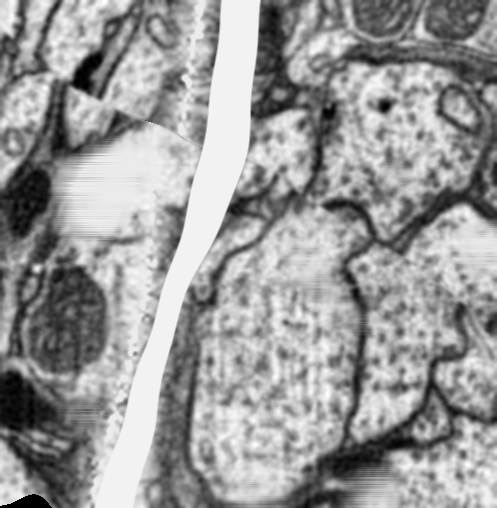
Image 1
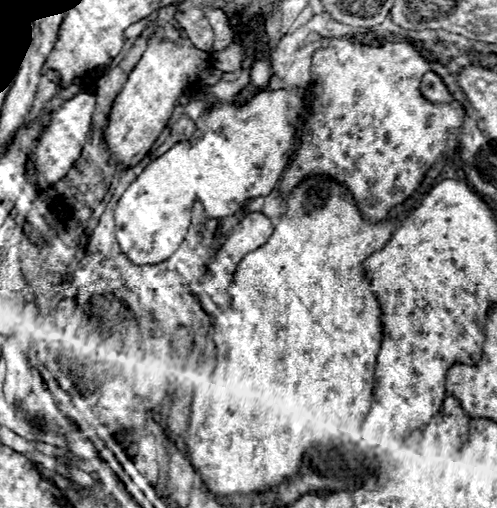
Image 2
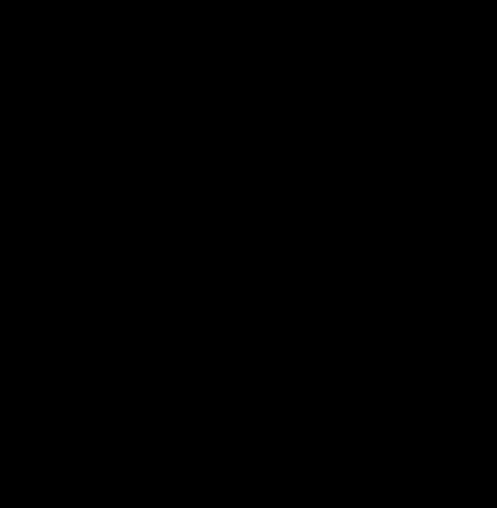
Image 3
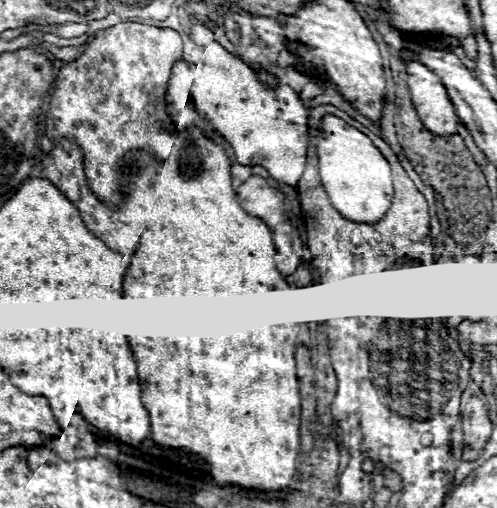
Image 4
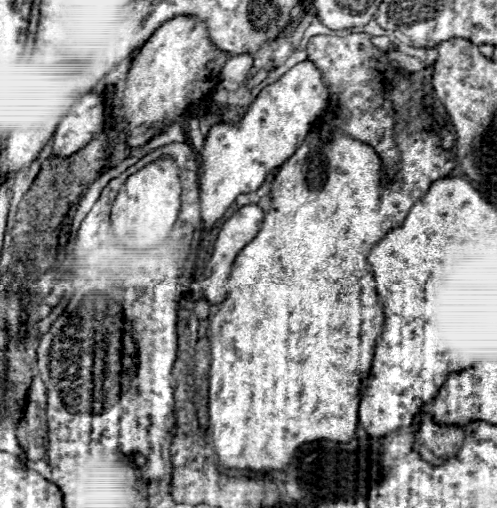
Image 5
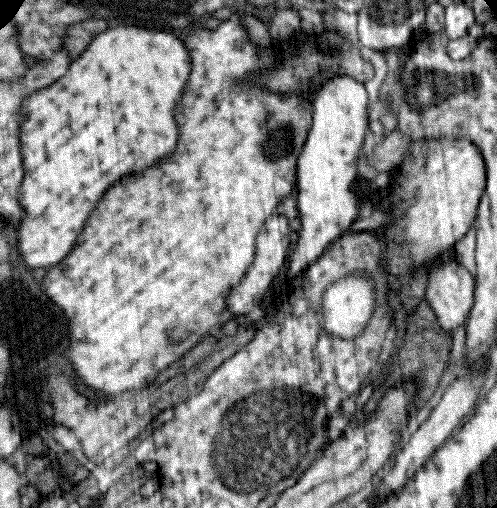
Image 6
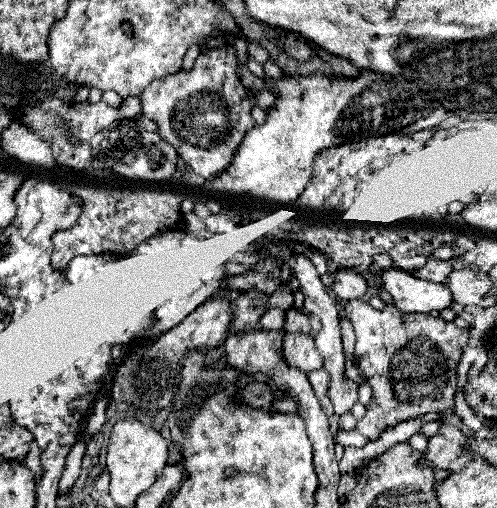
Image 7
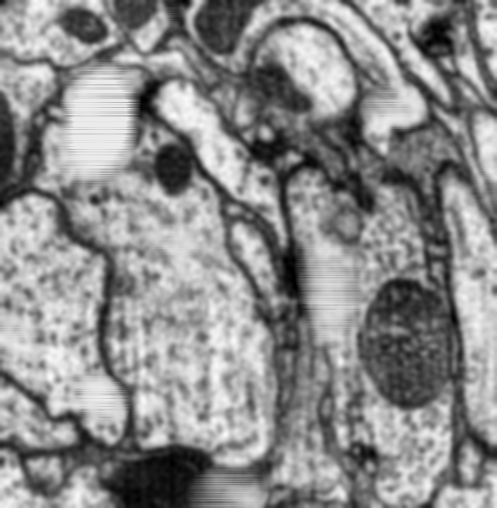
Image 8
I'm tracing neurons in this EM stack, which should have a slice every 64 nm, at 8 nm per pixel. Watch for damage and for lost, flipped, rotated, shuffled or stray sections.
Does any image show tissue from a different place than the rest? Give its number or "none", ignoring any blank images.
7

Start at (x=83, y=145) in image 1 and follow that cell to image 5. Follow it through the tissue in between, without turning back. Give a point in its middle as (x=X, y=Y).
(x=179, y=65)

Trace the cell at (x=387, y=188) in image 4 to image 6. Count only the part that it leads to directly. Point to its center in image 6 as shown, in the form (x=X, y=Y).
(x=347, y=307)

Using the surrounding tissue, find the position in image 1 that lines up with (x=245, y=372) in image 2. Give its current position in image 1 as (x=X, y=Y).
(x=229, y=366)

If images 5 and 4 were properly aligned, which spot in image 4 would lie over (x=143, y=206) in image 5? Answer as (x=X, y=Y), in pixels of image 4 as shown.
(x=358, y=172)

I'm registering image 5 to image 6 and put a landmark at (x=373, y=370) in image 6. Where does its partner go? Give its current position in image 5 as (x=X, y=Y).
(x=79, y=228)

